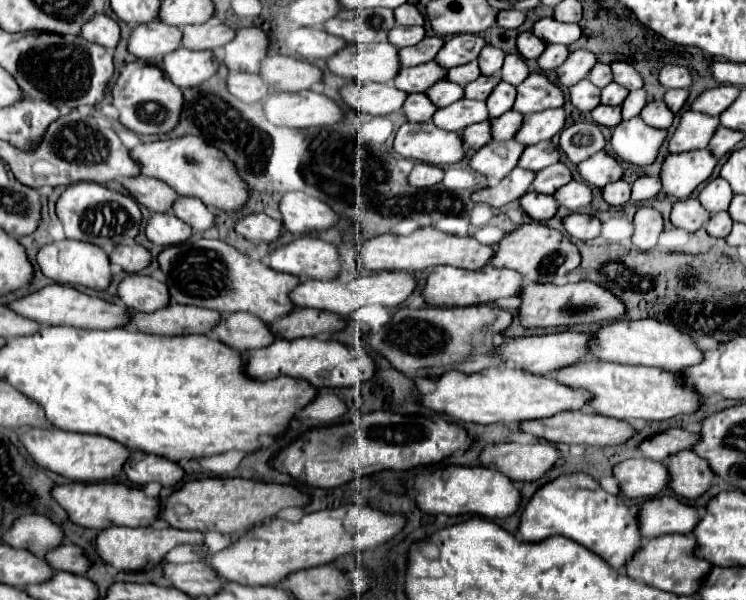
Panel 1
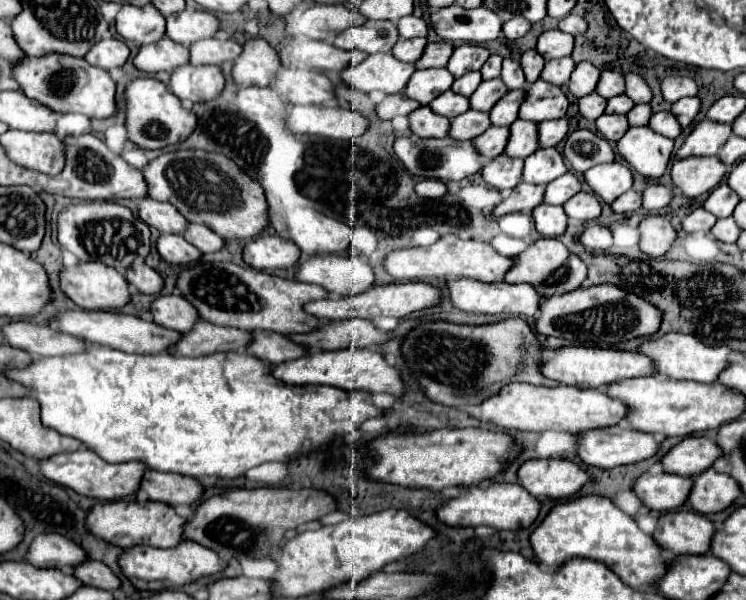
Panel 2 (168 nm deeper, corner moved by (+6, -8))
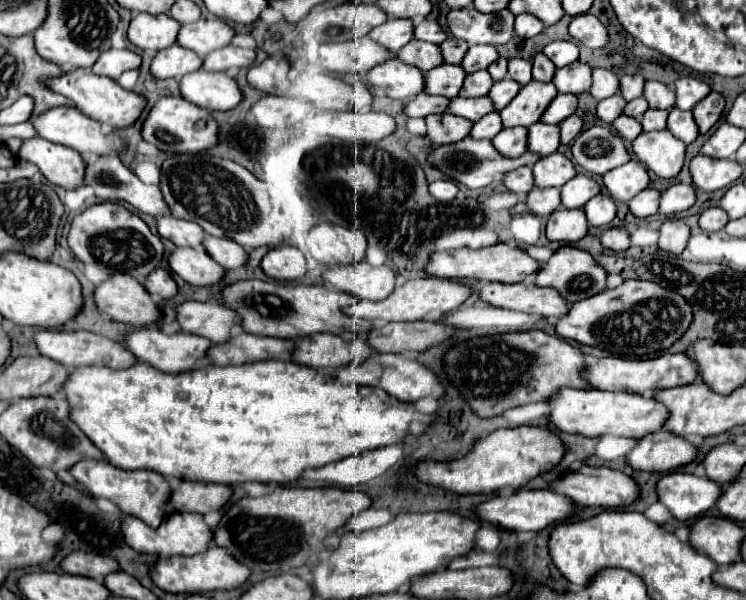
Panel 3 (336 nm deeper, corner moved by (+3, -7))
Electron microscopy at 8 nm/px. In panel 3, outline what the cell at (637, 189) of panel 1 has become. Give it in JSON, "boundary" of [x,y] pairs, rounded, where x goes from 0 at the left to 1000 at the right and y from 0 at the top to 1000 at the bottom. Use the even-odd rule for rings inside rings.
{"boundary":[[[905,305],[899,308],[894,318],[889,318],[886,325],[886,345],[883,355],[889,358],[902,358],[902,355],[913,355],[921,352],[924,345],[932,342],[934,332],[934,315],[929,308],[918,308],[918,305]]]}

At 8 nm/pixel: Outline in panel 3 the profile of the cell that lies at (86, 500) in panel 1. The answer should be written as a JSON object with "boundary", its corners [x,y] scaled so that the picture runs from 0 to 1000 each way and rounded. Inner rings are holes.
{"boundary":[[[229,855],[218,865],[213,882],[200,878],[197,872],[192,872],[184,862],[168,862],[162,882],[165,882],[165,892],[168,892],[168,905],[173,912],[178,912],[186,922],[210,925],[216,932],[232,928],[232,925],[259,928],[259,925],[275,922],[280,915],[280,905],[286,902],[286,882],[272,868],[272,858],[264,858],[264,855]]]}

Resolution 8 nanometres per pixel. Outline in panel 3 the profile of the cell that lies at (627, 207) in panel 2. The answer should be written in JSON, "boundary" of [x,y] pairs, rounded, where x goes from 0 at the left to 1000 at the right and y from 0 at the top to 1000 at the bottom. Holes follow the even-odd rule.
{"boundary":[[[865,315],[843,335],[843,348],[851,362],[873,362],[883,352],[886,322],[881,315]]]}

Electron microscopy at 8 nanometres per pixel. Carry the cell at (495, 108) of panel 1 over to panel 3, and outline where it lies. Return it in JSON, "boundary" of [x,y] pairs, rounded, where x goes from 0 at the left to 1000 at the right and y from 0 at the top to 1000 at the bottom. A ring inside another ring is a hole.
{"boundary":[[[712,135],[698,145],[693,162],[669,185],[674,198],[674,212],[709,212],[725,198],[736,172],[747,162],[747,148],[741,138],[720,138]]]}

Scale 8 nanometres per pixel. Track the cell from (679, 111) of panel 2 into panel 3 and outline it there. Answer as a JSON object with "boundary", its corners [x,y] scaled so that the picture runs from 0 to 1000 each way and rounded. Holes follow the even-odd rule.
{"boundary":[[[953,152],[948,158],[948,165],[942,165],[940,172],[934,172],[934,182],[929,182],[929,192],[932,192],[932,202],[937,208],[937,218],[948,222],[966,198],[969,185],[972,185],[972,165],[969,165],[969,158]]]}

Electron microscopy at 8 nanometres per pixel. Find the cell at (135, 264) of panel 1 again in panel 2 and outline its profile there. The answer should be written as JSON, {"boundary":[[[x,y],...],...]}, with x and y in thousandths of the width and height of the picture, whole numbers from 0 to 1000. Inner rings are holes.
{"boundary":[[[180,437],[174,447],[169,447],[166,463],[190,490],[209,490],[217,480],[214,457],[206,453],[193,437]]]}

